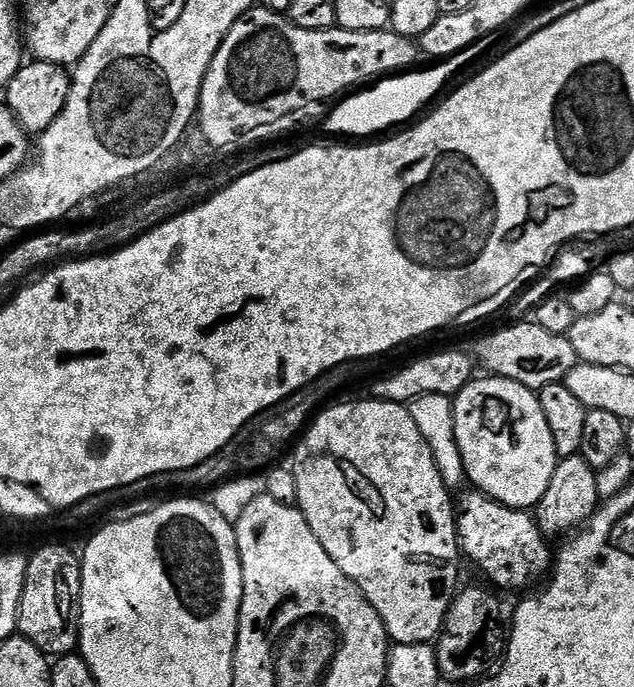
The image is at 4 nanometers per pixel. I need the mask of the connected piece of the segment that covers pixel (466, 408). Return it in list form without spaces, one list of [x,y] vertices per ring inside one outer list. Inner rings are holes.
[[[491,374],[485,375],[485,377],[485,380],[473,378],[472,381],[454,397],[452,406],[454,410],[454,434],[458,442],[458,448],[462,454],[464,474],[467,483],[471,485],[473,489],[485,492],[490,498],[494,498],[498,502],[502,502],[511,508],[523,508],[525,510],[535,509],[536,505],[540,503],[540,499],[546,494],[546,490],[550,490],[550,478],[554,478],[554,470],[558,463],[556,447],[554,446],[554,434],[550,434],[550,425],[546,422],[546,414],[542,414],[540,397],[533,389],[522,386],[513,380],[507,380],[501,376],[494,376]]]

